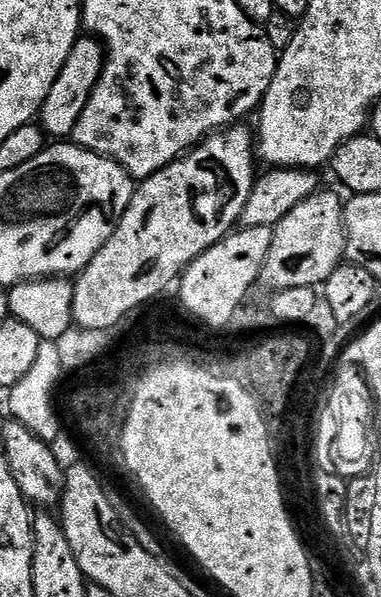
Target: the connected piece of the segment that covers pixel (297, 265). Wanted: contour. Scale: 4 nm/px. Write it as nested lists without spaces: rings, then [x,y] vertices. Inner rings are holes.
[[[318,190],[294,206],[273,227],[273,246],[269,246],[259,284],[271,288],[272,293],[293,290],[297,286],[322,286],[329,274],[333,274],[333,270],[337,270],[337,266],[345,260],[347,231],[343,221],[344,207],[344,201],[339,201],[337,193],[325,190]]]

